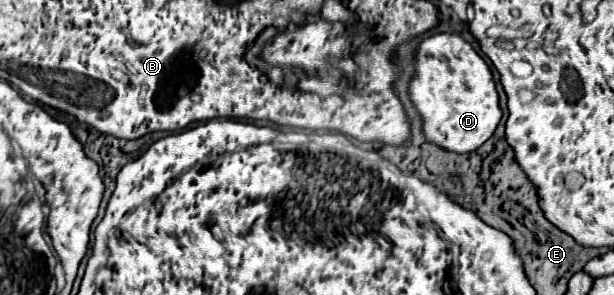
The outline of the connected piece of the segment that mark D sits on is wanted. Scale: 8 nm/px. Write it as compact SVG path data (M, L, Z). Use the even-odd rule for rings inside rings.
M439 32L431 34L429 38L421 40L419 46L415 48L415 58L413 58L413 78L409 80L409 100L413 102L417 114L421 116L423 122L423 136L427 144L439 146L447 152L457 152L457 154L469 154L477 150L485 140L489 140L501 120L501 108L499 108L499 96L495 90L495 82L491 76L489 66L485 60L457 34L449 32Z

